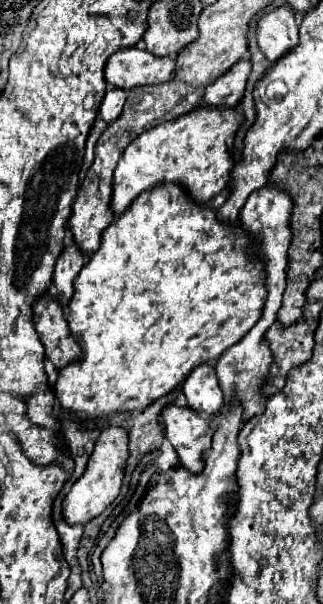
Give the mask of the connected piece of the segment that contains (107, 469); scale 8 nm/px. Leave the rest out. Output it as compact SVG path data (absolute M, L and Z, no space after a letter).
M108 427L101 431L84 475L72 485L70 493L62 501L62 519L66 519L66 523L86 525L118 497L124 477L124 463L128 457L128 441L128 434L122 427Z

